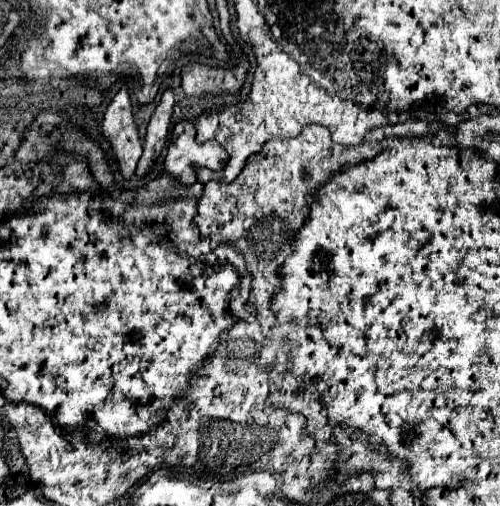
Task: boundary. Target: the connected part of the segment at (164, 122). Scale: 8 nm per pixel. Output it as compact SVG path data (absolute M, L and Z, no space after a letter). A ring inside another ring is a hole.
M166 89L162 93L162 99L148 123L148 129L146 129L146 137L144 137L144 145L142 145L144 151L142 151L142 157L140 157L136 173L134 173L140 179L156 165L156 159L160 157L160 151L168 137L172 109L174 109L174 93L172 93L172 89Z

